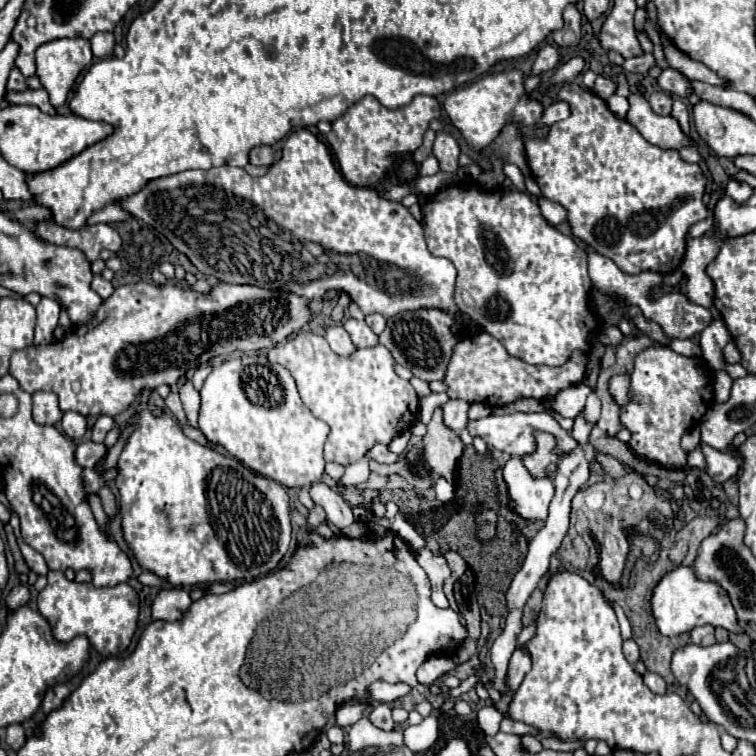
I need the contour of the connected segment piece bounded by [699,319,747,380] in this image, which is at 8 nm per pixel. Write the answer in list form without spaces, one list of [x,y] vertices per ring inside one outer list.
[[[722,319],[712,321],[701,334],[699,334],[699,344],[703,352],[703,360],[711,370],[725,370],[733,380],[741,378],[747,374],[747,370],[740,363],[729,364],[725,362],[723,348],[731,341],[732,337]]]

